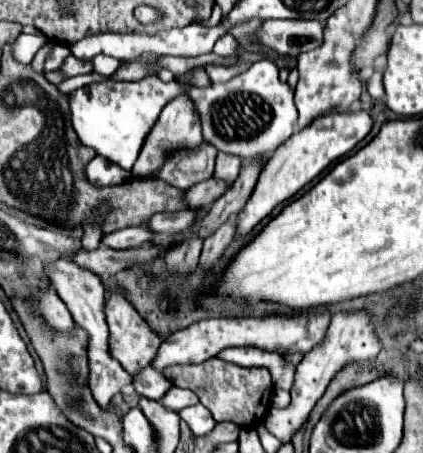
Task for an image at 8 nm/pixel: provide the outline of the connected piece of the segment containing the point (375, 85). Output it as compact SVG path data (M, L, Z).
M375 72L369 80L367 80L367 92L371 94L371 98L375 100L383 100L385 98L385 90L383 90L383 80L381 80L381 74Z

